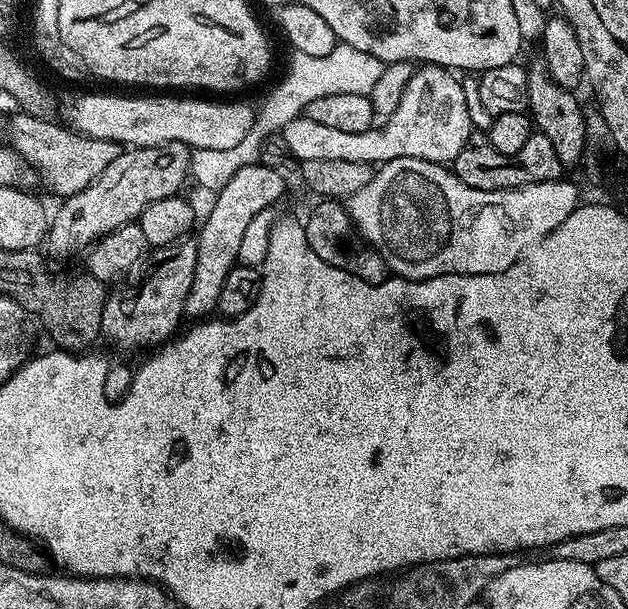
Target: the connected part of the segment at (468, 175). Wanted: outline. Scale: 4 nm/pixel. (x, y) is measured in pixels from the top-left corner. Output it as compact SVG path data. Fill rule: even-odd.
M473 132L466 140L462 152L458 152L458 156L450 163L450 169L458 180L462 180L462 184L470 184L470 188L479 190L515 190L535 182L557 181L562 173L554 144L550 144L550 140L546 140L546 136L539 132L533 132L530 140L522 144L517 154L498 152L483 133Z

